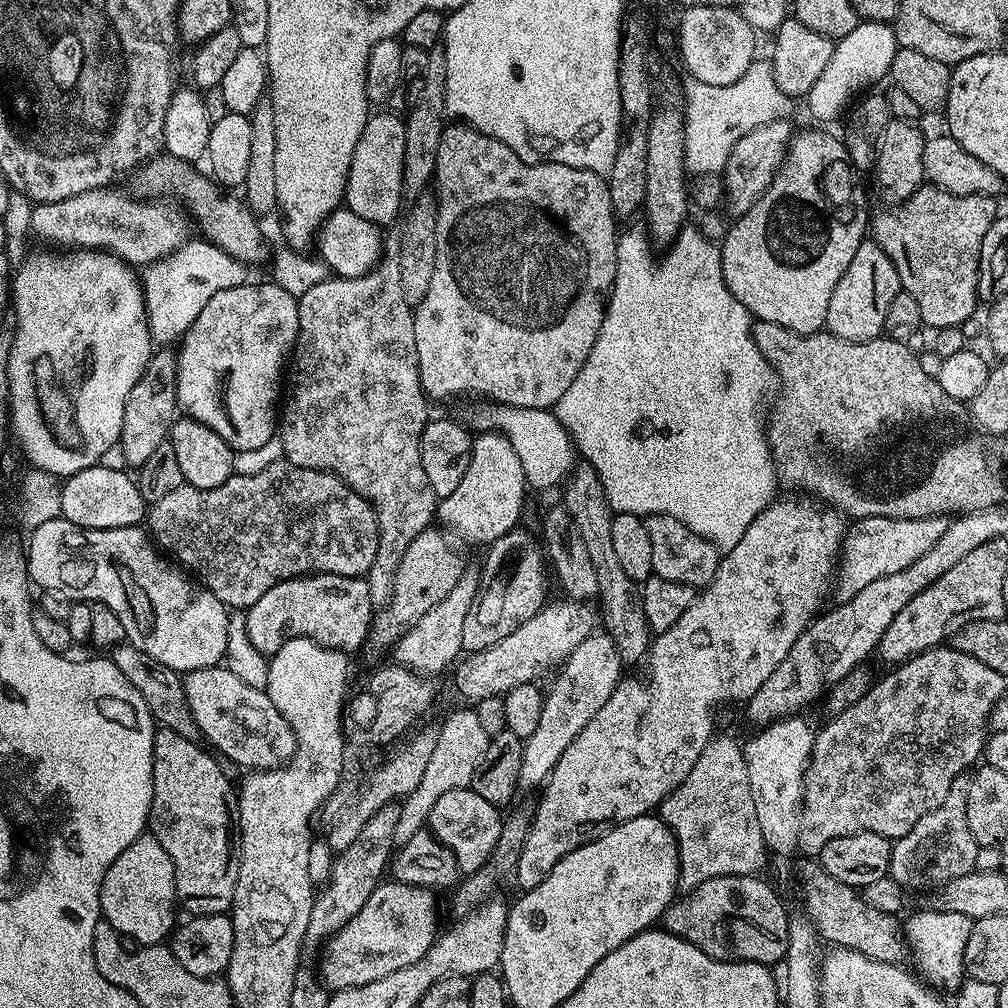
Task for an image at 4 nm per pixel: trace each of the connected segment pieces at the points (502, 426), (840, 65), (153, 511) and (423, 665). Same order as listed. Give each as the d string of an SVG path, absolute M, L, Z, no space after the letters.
M505 404L491 406L480 416L480 428L484 430L495 430L507 437L510 446L518 454L518 462L522 462L522 470L529 481L536 480L540 488L559 489L573 475L578 464L578 449L572 442L572 436L558 422L555 411L547 408L511 408Z
M873 20L863 21L857 28L850 30L850 34L835 41L830 62L826 62L826 70L822 70L818 82L814 82L807 94L809 114L816 120L839 121L849 105L868 90L863 88L878 83L883 76L885 79L891 73L897 47L895 27L891 23L879 24Z
M283 458L275 460L270 466L266 466L266 470L258 470L258 474L250 474L249 476L233 474L229 480L222 482L222 486L214 486L210 490L202 490L189 484L178 486L178 490L170 490L170 494L166 494L163 498L158 498L158 502L154 502L147 509L146 528L150 533L151 539L169 557L177 556L181 560L179 563L189 573L194 574L195 579L203 587L208 588L224 605L232 610L246 610L251 604L258 602L258 598L262 598L262 594L266 594L266 590L278 586L278 582L295 580L298 576L329 572L339 576L367 577L369 575L367 572L375 566L376 560L378 561L380 556L380 517L377 516L374 505L365 496L354 491L346 481L338 478L332 472L326 472L322 468L294 466Z
M465 571L458 586L454 586L454 590L450 590L450 594L446 594L446 598L438 602L438 606L422 614L422 618L418 618L414 626L410 626L400 635L400 639L394 645L395 663L401 668L407 668L428 678L435 677L435 672L442 671L447 664L455 665L462 652L462 626L479 590L480 572Z

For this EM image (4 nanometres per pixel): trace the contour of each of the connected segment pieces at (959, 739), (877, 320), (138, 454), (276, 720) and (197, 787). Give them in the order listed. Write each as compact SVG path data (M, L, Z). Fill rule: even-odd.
M937 646L935 648L929 648L927 652L920 652L917 656L911 657L903 661L903 663L901 663L899 666L893 667L889 672L892 673L890 673L889 676L882 677L881 680L873 686L873 688L871 685L871 687L865 691L864 695L861 696L860 699L855 700L853 704L849 704L848 707L844 709L844 711L835 713L835 715L831 717L833 720L830 721L824 729L819 729L818 735L816 737L816 744L812 748L812 761L810 761L808 764L808 775L804 778L804 813L802 813L800 816L799 851L801 853L805 852L806 855L812 856L812 858L819 857L822 846L826 846L826 842L830 842L834 838L846 838L850 834L873 832L879 836L885 836L887 840L893 842L898 841L903 838L904 835L910 830L914 830L914 826L921 820L923 816L930 814L930 810L934 810L938 806L942 806L942 802L946 798L946 794L950 794L950 790L954 786L954 782L958 779L961 779L961 777L965 775L964 771L966 771L968 767L971 769L973 765L977 763L977 761L975 762L976 759L978 761L981 759L982 753L984 751L984 741L986 739L986 731L984 732L984 727L986 729L989 727L992 709L997 703L999 703L1000 700L1002 700L1003 694L1006 691L1006 685L1004 685L1006 684L1006 678L1002 674L998 674L994 670L990 670L990 666L982 666L982 662L978 662L978 658L970 658L970 654L959 652L957 648L951 646Z
M865 239L864 243L854 250L854 258L850 266L846 266L846 274L838 278L838 286L834 286L834 294L830 294L830 310L826 310L826 328L838 338L846 338L846 342L866 342L877 339L884 332L886 314L894 303L894 298L901 291L898 270L894 270L894 262L880 249L875 239Z
M172 350L153 351L152 357L148 359L148 365L142 370L142 378L134 382L134 390L130 390L130 398L126 398L126 414L122 414L122 434L120 435L119 448L124 455L125 465L139 470L150 458L150 454L157 446L162 446L164 440L169 439L172 431L172 421L177 419L178 405L176 403L176 361L177 353Z
M227 666L194 670L183 677L183 682L186 702L194 714L194 722L198 722L201 737L205 741L208 739L207 743L225 761L233 760L238 767L248 768L244 770L271 772L273 768L283 768L297 759L294 730L286 718L278 714L278 706L270 702L264 688L246 686L246 682Z
M160 728L157 731L152 747L154 794L148 815L148 828L162 850L170 854L179 903L183 907L185 904L192 914L214 916L227 913L231 909L236 893L238 868L234 863L233 841L232 844L228 841L228 776L220 769L221 761L207 747L204 749L199 748L200 746L197 741L182 738L182 734L174 734L174 730L169 728Z

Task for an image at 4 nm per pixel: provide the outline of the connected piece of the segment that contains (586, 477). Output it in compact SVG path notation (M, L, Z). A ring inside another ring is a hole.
M584 462L575 469L574 475L563 485L564 500L562 506L570 514L578 534L582 534L582 543L590 554L590 562L594 562L594 570L598 574L598 596L604 599L602 620L608 623L607 635L618 646L621 661L625 665L636 664L645 659L650 651L650 629L644 617L644 606L637 581L631 580L618 563L614 555L614 538L610 534L613 511L608 505L606 494L602 490L602 482L591 464Z

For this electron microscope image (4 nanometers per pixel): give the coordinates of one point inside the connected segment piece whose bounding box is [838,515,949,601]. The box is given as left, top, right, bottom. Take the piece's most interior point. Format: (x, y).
(879, 546)

